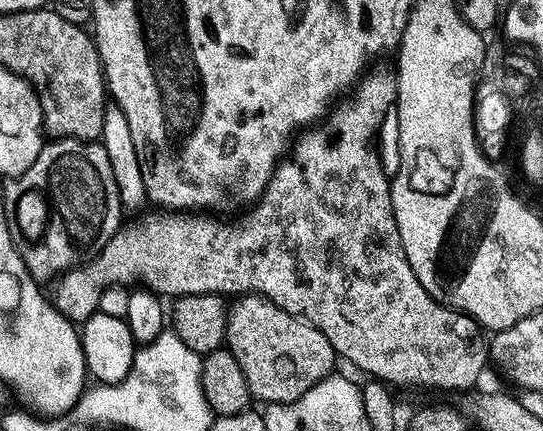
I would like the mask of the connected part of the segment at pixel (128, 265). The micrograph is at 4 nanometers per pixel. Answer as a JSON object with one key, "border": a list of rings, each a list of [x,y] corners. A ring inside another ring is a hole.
{"border":[[[384,67],[378,68],[377,71],[371,71],[369,70],[355,84],[354,90],[347,96],[349,99],[345,103],[337,102],[323,121],[299,132],[290,157],[281,162],[272,175],[272,180],[266,185],[263,195],[256,200],[251,209],[245,210],[239,216],[241,219],[237,223],[223,223],[220,220],[223,218],[213,217],[208,213],[165,213],[163,210],[156,209],[153,210],[153,215],[141,214],[136,217],[141,217],[141,219],[134,220],[130,225],[121,226],[120,230],[114,233],[114,237],[110,237],[110,241],[106,241],[104,248],[89,263],[82,263],[79,267],[66,271],[59,279],[55,280],[56,292],[50,295],[50,299],[56,311],[72,323],[83,325],[101,310],[100,302],[103,301],[108,287],[126,287],[125,289],[128,289],[133,285],[143,285],[159,297],[166,297],[166,295],[172,295],[171,297],[181,295],[223,295],[225,297],[260,295],[263,299],[269,299],[274,305],[286,309],[286,313],[299,315],[310,325],[314,325],[314,329],[318,329],[326,337],[326,341],[330,341],[330,345],[343,362],[345,359],[346,362],[353,363],[358,370],[365,371],[368,374],[366,376],[373,380],[379,380],[396,389],[397,387],[429,387],[432,391],[470,390],[479,381],[484,366],[489,366],[490,363],[490,356],[486,350],[486,335],[475,319],[471,319],[462,311],[455,311],[452,307],[443,307],[434,297],[430,297],[430,293],[426,293],[426,289],[422,289],[422,281],[418,281],[418,277],[414,277],[414,269],[410,269],[410,261],[406,261],[406,253],[402,249],[402,237],[398,237],[398,225],[394,221],[390,175],[389,172],[384,172],[384,167],[380,164],[380,155],[376,152],[376,134],[379,133],[384,118],[387,115],[389,118],[390,112],[396,105],[396,73],[395,70],[388,68],[387,71]]]}

